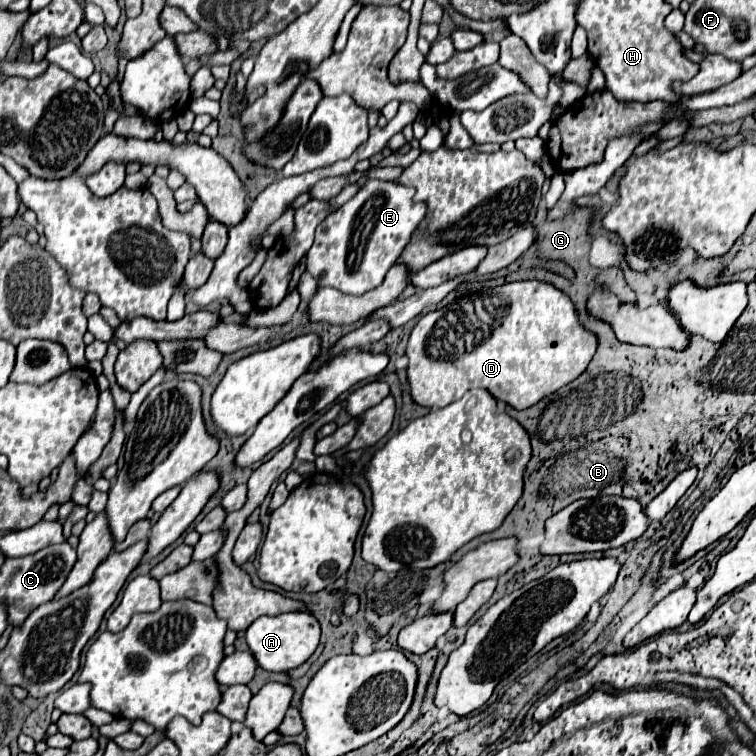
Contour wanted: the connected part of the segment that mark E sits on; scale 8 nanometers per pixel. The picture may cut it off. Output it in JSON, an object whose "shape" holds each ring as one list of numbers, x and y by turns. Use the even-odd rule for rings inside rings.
{"shape":[[376,179,368,181,356,193,356,197,352,197,348,203,338,207,336,213,326,217,318,225,314,245,306,255,306,271,318,281,318,285,334,287,348,295,362,295,378,287,378,283,382,281,382,275,386,275,386,271,396,263,404,245,408,245,414,229,418,227,418,223,426,213,426,207,422,203,414,203,412,197,414,197,414,189,410,187,394,185,392,181,376,181]]}

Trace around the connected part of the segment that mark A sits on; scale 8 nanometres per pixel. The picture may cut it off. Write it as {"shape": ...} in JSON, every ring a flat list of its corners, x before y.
{"shape":[[280,613,276,617,260,617,246,629,248,651,258,667,274,673,286,673,296,669,316,651,320,643,320,623,308,613]]}

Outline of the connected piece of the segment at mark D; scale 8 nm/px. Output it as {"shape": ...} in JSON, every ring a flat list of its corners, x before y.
{"shape":[[516,281,516,283,506,283,502,285,500,289,502,293,502,299,506,301,506,307,508,307,508,313,506,313,506,319,500,321,500,325,486,325,482,321,478,321,478,317,474,315,474,307,472,307,472,301,466,301,466,299,456,299,452,301,450,305,444,305,442,309,436,309,436,311,430,311,426,313,418,323,416,327,412,329,410,333,410,339,408,339,408,347,406,347,406,355,410,359,408,363,408,383,410,383,410,395,414,399,414,403,422,405,422,407,446,407,448,403,452,401,458,401,466,391,470,389,486,389,496,401,502,401,514,409,528,409,532,407,534,403,538,403,540,399,544,399,546,395,558,391,560,387,568,385,570,381,574,381,576,377,580,377,584,373,584,369,588,367,592,355,596,353,596,337,588,331,584,331,584,327,578,323,578,315,574,311,574,303,568,299,568,295,564,295,562,291,558,291,556,287,552,287,550,283,542,283,542,281]]}

